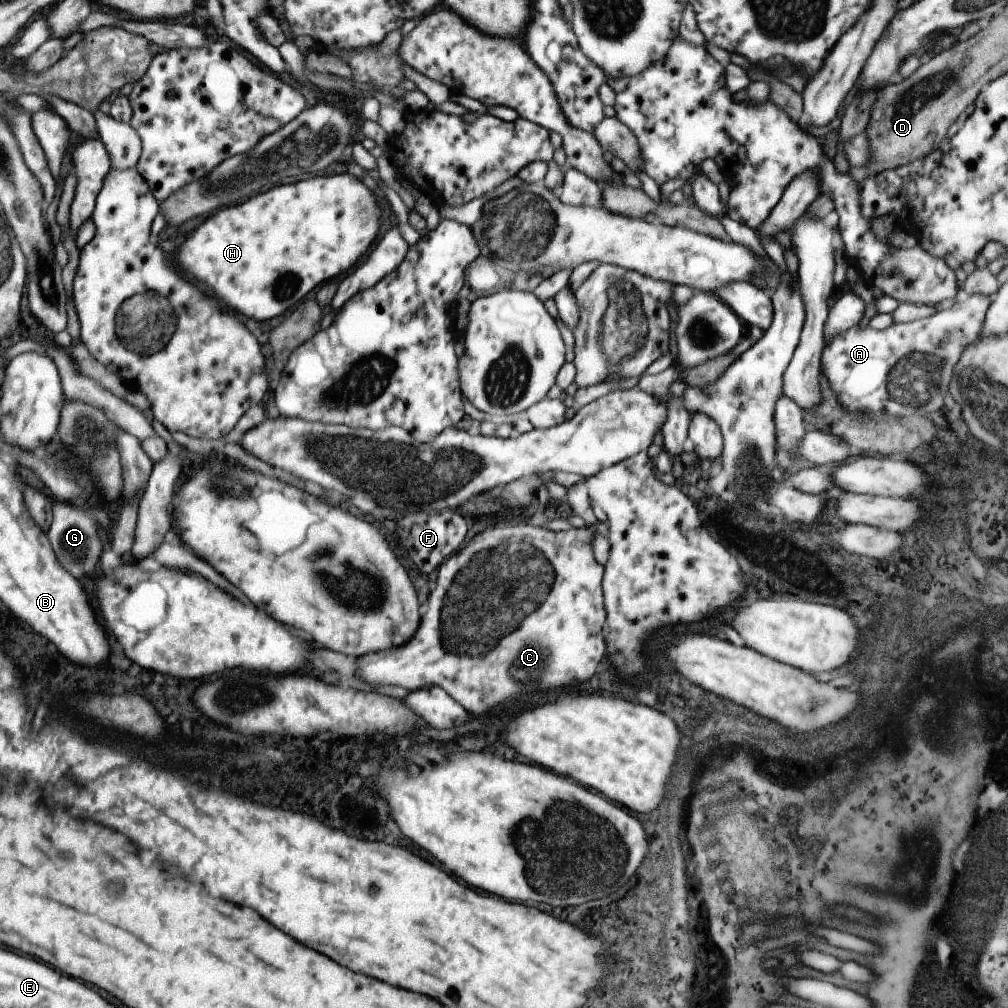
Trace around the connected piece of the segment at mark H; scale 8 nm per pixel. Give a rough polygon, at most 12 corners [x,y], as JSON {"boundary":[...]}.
{"boundary":[[349,173],[269,188],[177,248],[219,306],[267,322],[381,225]]}

